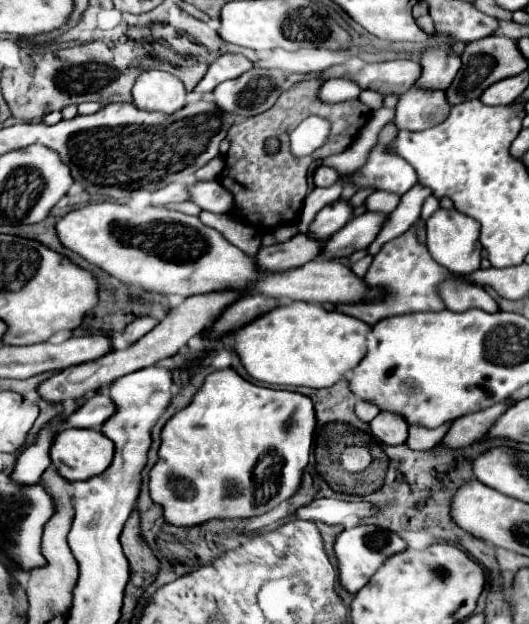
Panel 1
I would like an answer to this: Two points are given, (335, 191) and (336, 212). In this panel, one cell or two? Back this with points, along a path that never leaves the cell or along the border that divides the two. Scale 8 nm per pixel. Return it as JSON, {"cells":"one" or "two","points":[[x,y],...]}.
{"cells":"two","points":[[308,232],[309,225],[315,220],[317,213],[323,207],[341,198]]}

